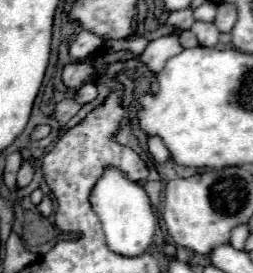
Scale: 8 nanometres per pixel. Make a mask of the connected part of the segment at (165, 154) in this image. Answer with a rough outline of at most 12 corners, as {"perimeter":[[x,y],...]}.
{"perimeter":[[159,137],[149,139],[149,153],[155,163],[167,163],[169,151]]}

